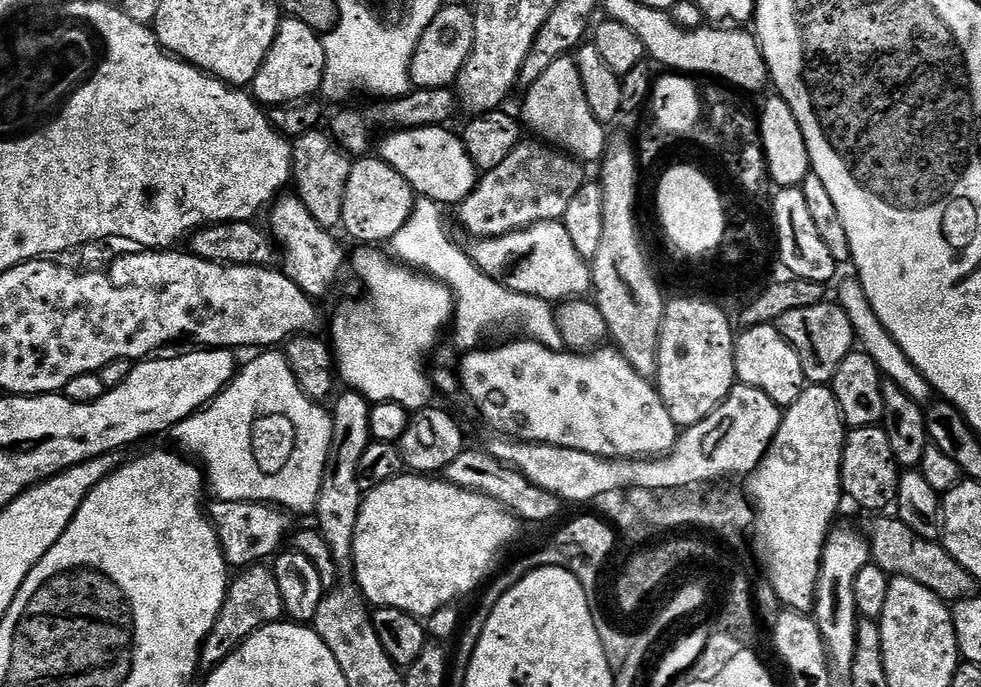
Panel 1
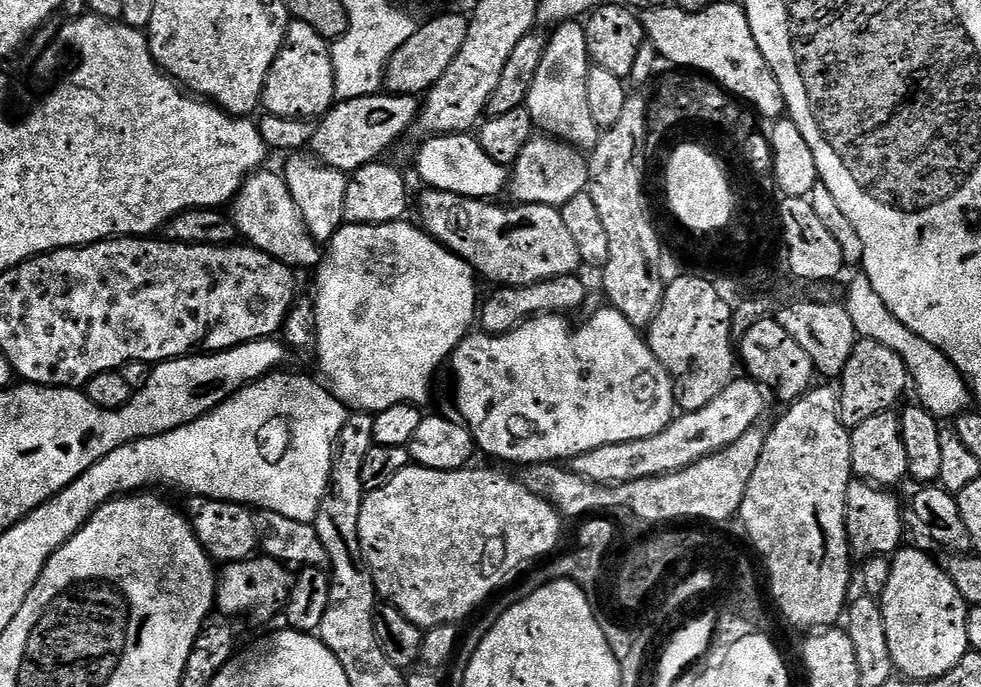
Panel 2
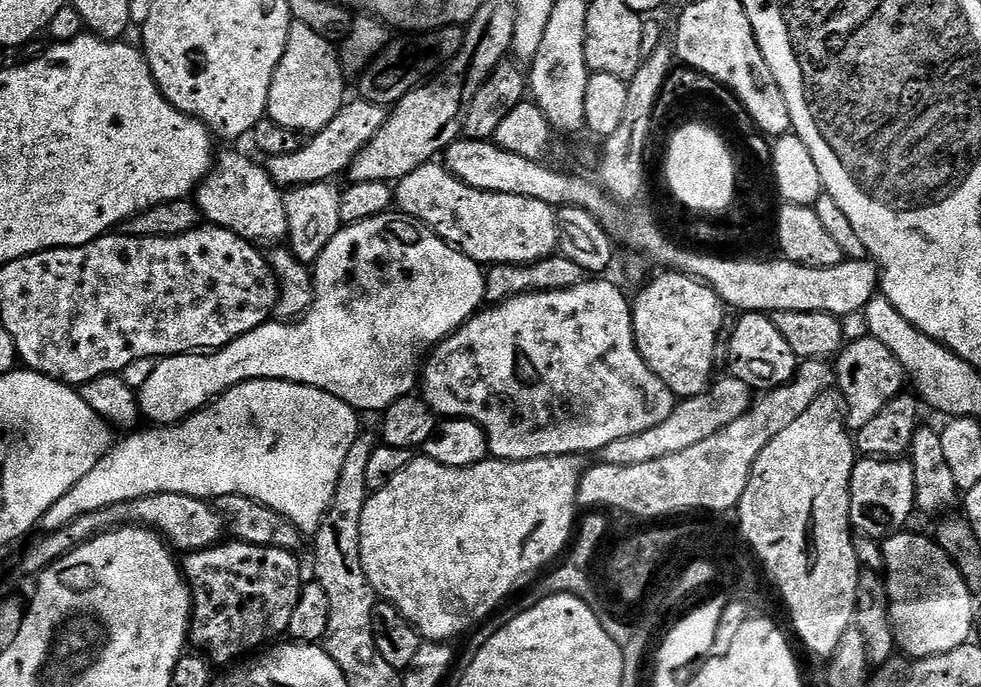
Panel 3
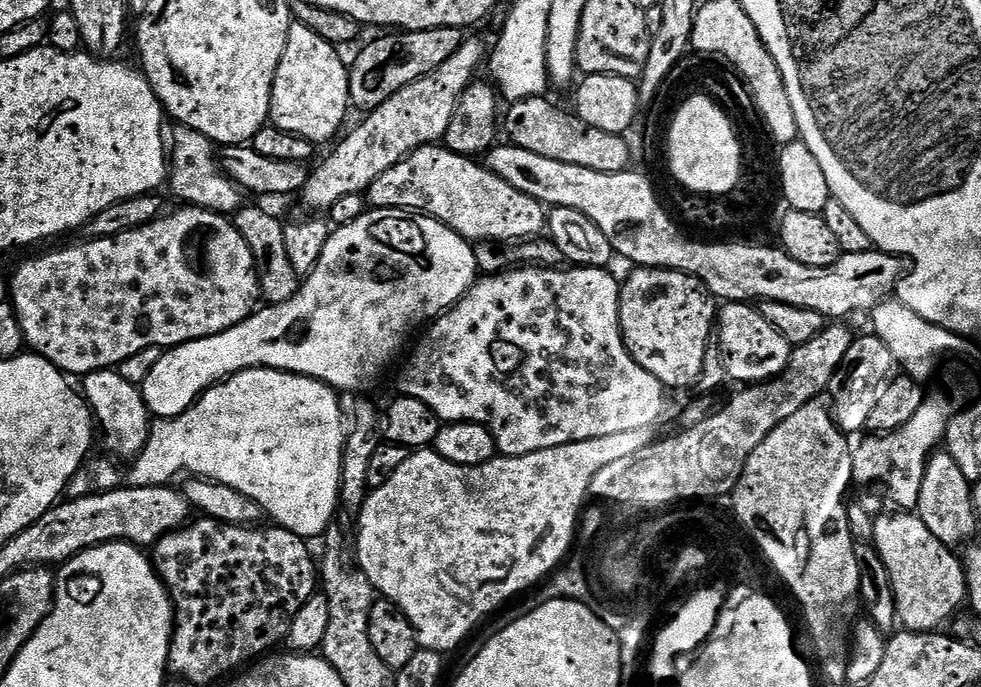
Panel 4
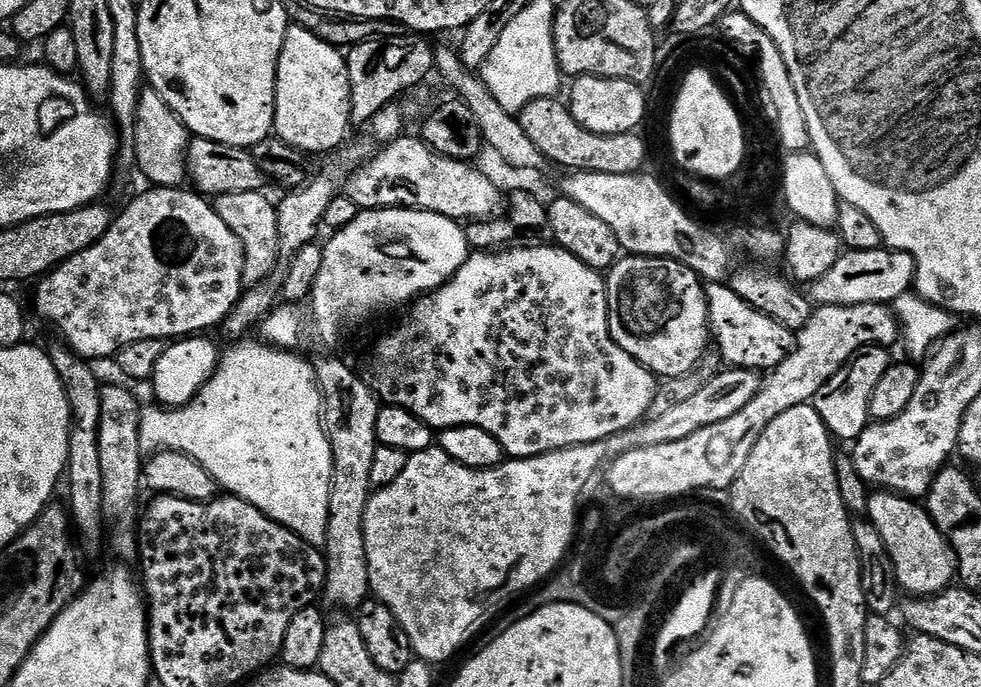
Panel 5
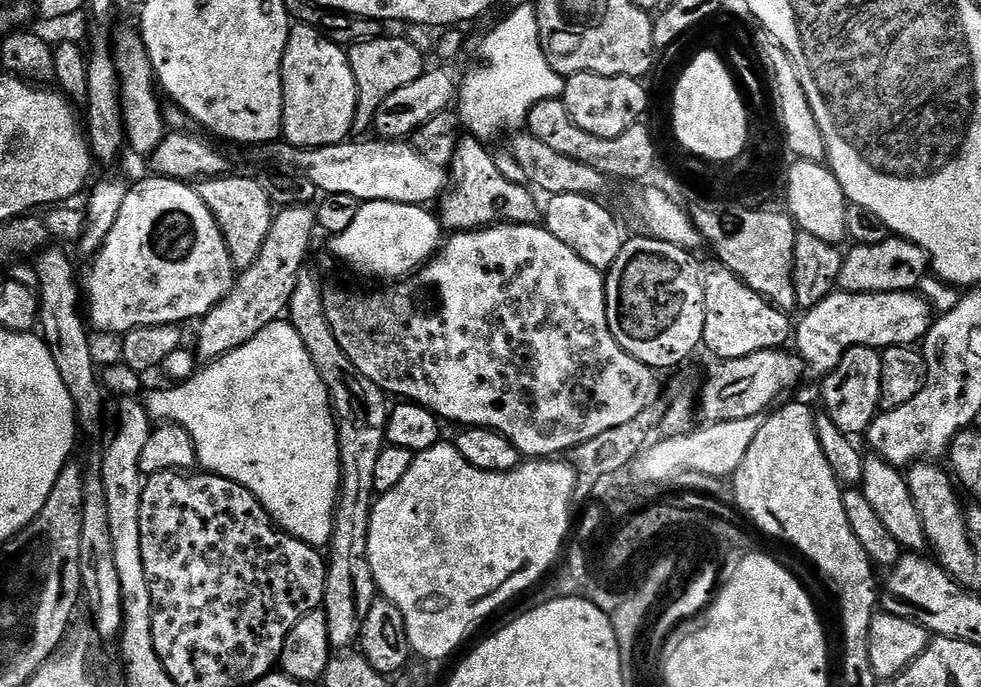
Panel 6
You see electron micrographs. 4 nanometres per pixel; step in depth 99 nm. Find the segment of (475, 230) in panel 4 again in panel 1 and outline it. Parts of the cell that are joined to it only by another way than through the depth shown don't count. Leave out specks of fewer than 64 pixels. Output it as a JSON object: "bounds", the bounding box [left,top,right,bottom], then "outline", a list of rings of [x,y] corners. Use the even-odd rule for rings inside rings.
{"bounds":[466,220,593,302],"outline":[[[543,220],[505,236],[485,236],[467,245],[466,251],[486,275],[527,296],[563,302],[587,297],[593,291],[589,261],[578,254],[566,226],[559,220]]]}

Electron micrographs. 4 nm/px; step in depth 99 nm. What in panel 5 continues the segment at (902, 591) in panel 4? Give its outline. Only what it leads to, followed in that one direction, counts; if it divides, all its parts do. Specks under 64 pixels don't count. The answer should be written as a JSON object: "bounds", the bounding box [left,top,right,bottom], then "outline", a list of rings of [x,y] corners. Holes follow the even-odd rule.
{"bounds":[866,490,958,598],"outline":[[[876,490],[868,497],[866,516],[872,521],[878,534],[882,534],[882,542],[886,542],[886,550],[894,562],[896,583],[903,591],[905,588],[908,594],[916,598],[936,596],[957,579],[958,565],[956,554],[952,551],[952,545],[948,543],[947,536],[938,530],[938,526],[930,518],[928,509],[923,503],[917,502],[913,497],[902,496],[899,492]]]}

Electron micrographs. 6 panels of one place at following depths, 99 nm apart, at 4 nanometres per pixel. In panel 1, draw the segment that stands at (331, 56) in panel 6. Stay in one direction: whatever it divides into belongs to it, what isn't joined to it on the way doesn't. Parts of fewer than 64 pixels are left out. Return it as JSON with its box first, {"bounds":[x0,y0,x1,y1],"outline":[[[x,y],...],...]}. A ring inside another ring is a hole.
{"bounds":[250,18,326,105],"outline":[[[295,18],[281,19],[274,46],[252,79],[250,92],[261,105],[294,104],[315,97],[324,87],[326,50],[321,33],[310,30],[306,22]]]}

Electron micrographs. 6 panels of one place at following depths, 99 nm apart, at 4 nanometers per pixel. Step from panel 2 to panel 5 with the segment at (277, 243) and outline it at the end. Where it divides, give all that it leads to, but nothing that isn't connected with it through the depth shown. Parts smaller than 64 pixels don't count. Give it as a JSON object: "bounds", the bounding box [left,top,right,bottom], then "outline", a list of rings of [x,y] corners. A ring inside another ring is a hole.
{"bounds":[136,87,190,188],"outline":[[[145,87],[136,107],[136,168],[158,188],[179,188],[188,180],[188,142],[190,133],[178,114],[166,106],[162,94]]]}

